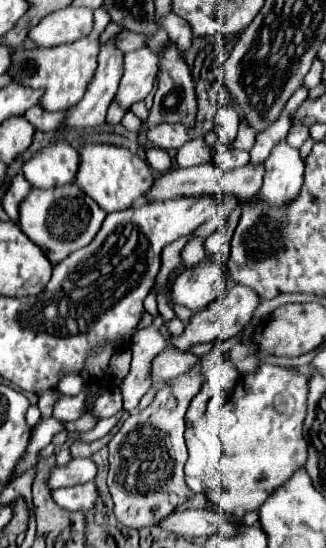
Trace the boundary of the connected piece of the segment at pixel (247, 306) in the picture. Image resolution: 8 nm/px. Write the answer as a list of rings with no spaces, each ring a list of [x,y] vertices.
[[[233,285],[219,299],[215,299],[215,303],[207,305],[203,311],[197,311],[193,315],[191,323],[185,327],[183,335],[181,337],[171,337],[171,345],[177,347],[179,351],[189,351],[189,347],[195,345],[195,343],[215,343],[219,339],[231,339],[237,333],[241,333],[243,327],[251,321],[259,303],[261,303],[261,297],[255,291],[251,291],[251,287]]]

